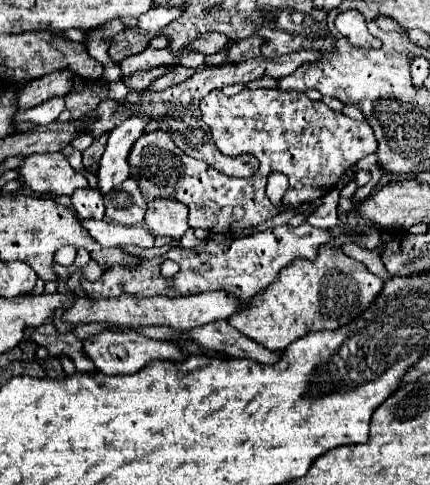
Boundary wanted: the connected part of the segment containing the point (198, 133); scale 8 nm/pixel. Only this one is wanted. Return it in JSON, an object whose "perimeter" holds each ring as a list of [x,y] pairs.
{"perimeter":[[[301,50],[301,52],[295,52],[295,54],[289,54],[289,56],[279,56],[277,60],[265,60],[263,56],[259,58],[251,58],[251,60],[245,60],[245,62],[229,62],[225,66],[219,66],[219,68],[205,68],[205,70],[199,70],[195,72],[189,80],[181,82],[181,84],[175,84],[171,88],[165,88],[161,92],[153,92],[153,90],[129,90],[129,94],[119,100],[119,104],[123,104],[125,108],[131,108],[131,116],[139,116],[139,114],[147,114],[151,116],[151,120],[157,120],[159,122],[159,128],[165,130],[173,142],[185,150],[185,154],[193,156],[193,158],[199,158],[199,160],[205,160],[209,162],[215,170],[219,172],[225,172],[229,176],[237,176],[237,178],[247,178],[253,174],[253,170],[257,168],[258,161],[256,158],[249,158],[249,156],[237,156],[235,158],[227,158],[227,156],[221,154],[215,144],[213,144],[213,138],[209,134],[207,128],[199,128],[199,124],[195,120],[191,120],[191,116],[195,118],[195,104],[201,102],[201,98],[205,94],[209,94],[211,90],[215,88],[223,88],[223,86],[229,86],[229,84],[247,84],[255,78],[263,78],[263,76],[271,76],[271,78],[283,78],[283,76],[289,76],[293,70],[297,70],[297,66],[305,64],[305,62],[315,62],[319,58],[319,52],[313,52],[313,50]]]}

